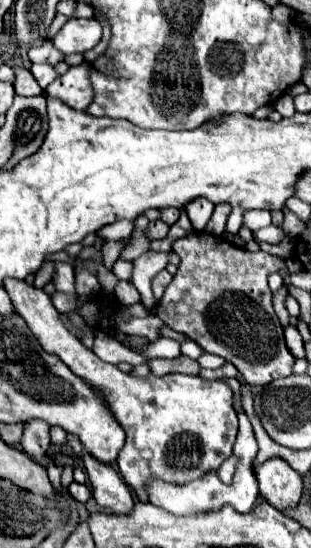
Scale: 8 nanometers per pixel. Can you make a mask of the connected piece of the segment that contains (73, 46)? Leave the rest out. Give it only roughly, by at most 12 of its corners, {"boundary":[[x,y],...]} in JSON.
{"boundary":[[70,18],[52,44],[84,54],[102,38],[96,18]]}

